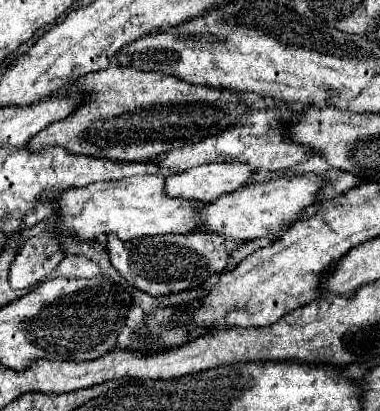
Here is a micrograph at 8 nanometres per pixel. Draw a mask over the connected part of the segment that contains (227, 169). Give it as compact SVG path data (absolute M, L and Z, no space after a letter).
M207 164L207 166L197 166L187 172L171 174L165 178L165 194L173 198L183 198L183 200L197 200L197 202L211 202L221 194L229 194L235 188L241 188L243 184L249 182L251 170L247 164Z

